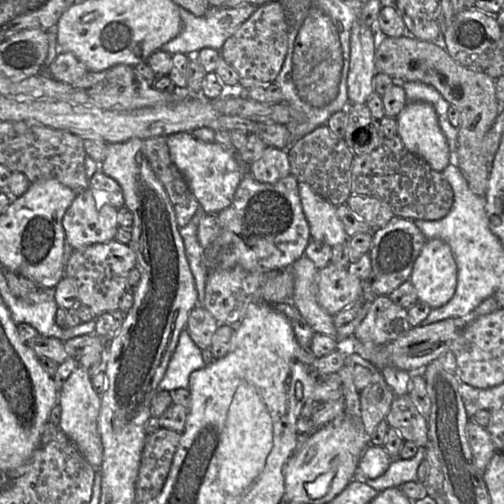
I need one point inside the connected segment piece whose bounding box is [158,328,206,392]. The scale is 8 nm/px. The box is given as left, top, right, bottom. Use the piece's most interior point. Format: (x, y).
(187, 357)

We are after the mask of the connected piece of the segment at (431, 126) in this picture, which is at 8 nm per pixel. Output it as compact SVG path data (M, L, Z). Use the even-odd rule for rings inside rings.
M408 102L396 119L404 146L442 173L450 164L450 150L433 105Z

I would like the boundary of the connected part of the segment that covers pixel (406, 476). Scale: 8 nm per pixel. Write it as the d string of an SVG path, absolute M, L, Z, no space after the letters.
M419 447L414 457L410 459L392 459L384 474L375 479L364 479L364 481L378 492L390 487L399 487L403 483L417 482L418 468L424 456L424 447Z

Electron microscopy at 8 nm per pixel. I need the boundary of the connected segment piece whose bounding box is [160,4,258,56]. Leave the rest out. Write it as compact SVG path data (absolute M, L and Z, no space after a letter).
M243 4L233 8L210 6L205 15L198 17L183 7L179 7L182 29L175 38L165 43L160 50L171 55L183 53L188 56L197 54L203 48L214 48L220 51L225 41L238 30L257 8L258 6L253 4Z

